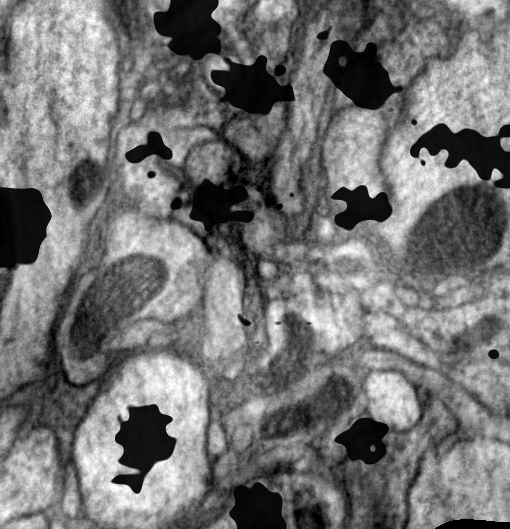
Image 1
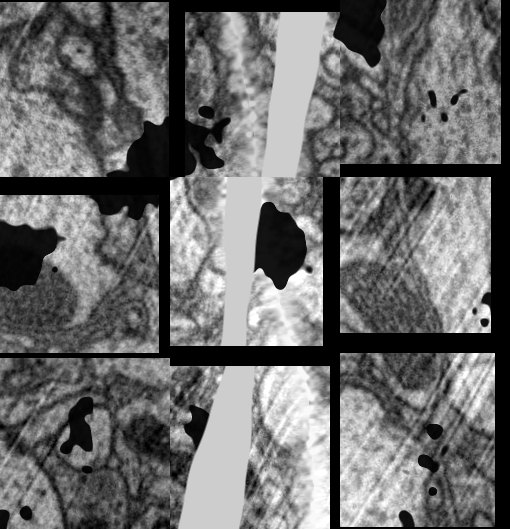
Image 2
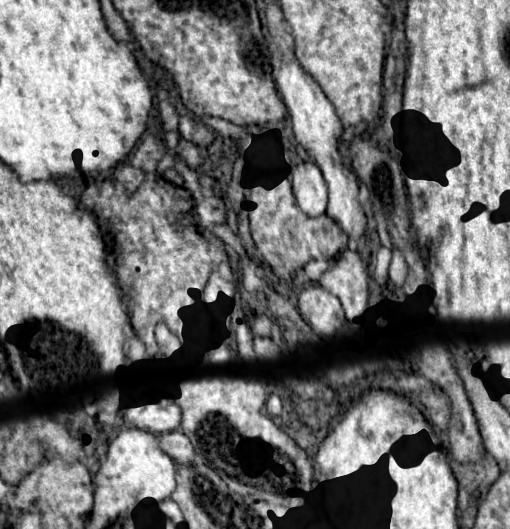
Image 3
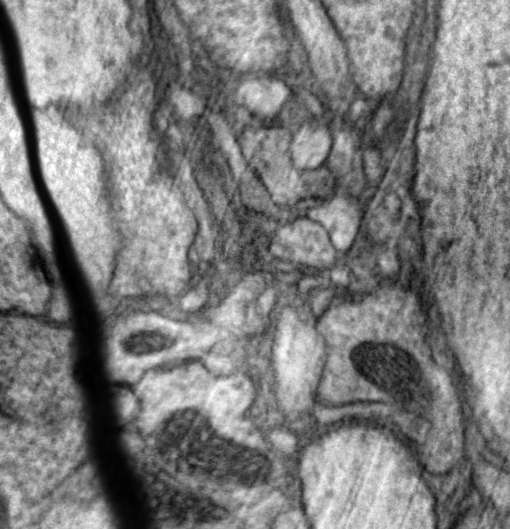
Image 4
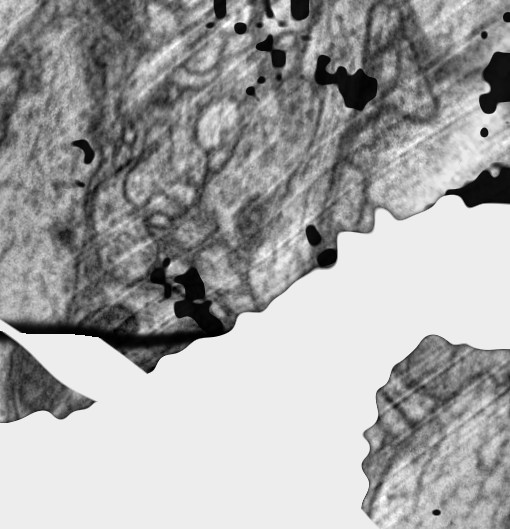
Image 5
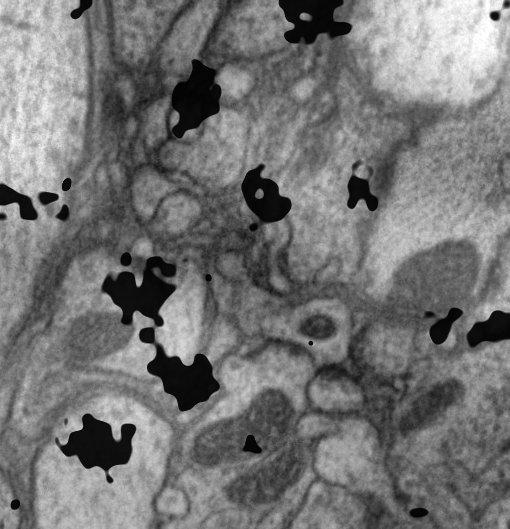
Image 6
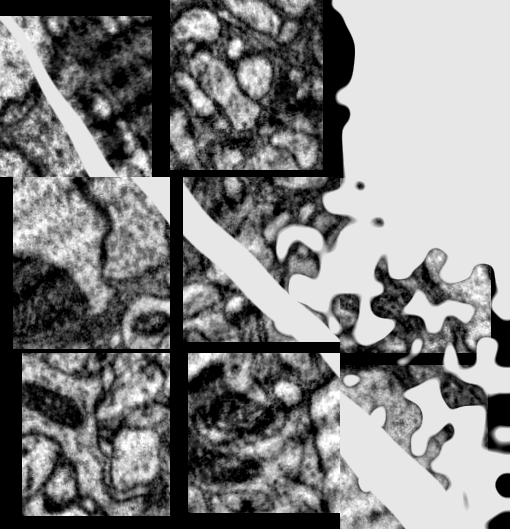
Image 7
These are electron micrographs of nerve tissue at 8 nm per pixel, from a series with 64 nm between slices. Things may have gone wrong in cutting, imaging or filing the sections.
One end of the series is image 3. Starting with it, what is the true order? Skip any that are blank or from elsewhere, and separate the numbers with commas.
3, 6, 4, 7, 1, 2, 5

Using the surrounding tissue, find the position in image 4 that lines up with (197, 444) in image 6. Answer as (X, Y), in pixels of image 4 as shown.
(268, 467)

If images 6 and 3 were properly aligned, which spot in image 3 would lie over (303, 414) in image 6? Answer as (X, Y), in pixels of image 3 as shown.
(185, 434)

